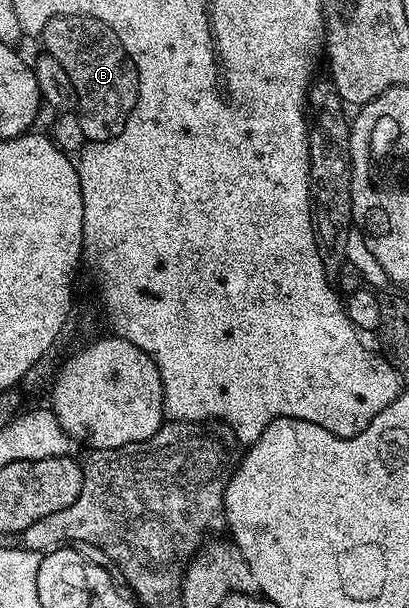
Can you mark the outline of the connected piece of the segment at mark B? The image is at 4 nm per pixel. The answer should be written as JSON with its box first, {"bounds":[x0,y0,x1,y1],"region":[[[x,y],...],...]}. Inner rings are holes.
{"bounds":[41,16,138,141],"region":[[[53,16],[41,25],[44,52],[60,62],[75,90],[76,113],[87,141],[111,140],[124,130],[138,97],[138,71],[104,22],[91,16]]]}

